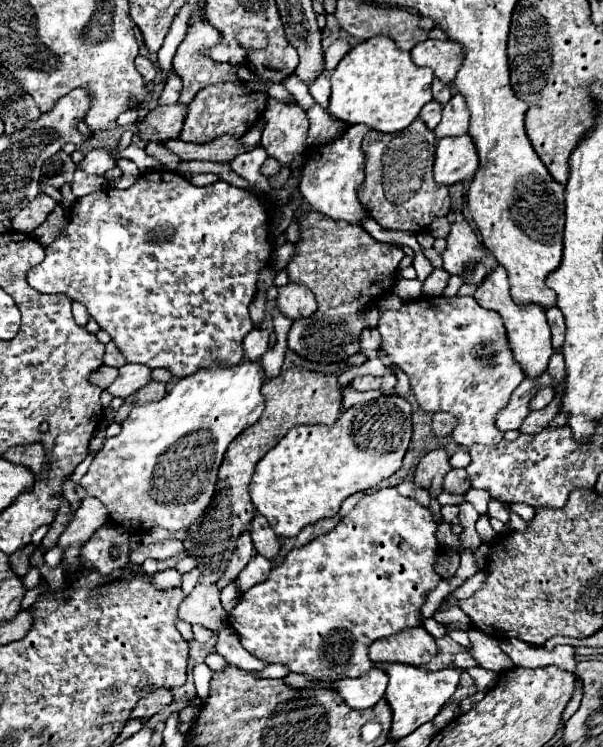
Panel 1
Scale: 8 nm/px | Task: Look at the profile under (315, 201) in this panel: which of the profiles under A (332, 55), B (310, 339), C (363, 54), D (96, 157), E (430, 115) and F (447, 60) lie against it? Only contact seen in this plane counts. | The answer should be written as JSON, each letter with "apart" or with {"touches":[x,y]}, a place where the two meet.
{"A":"apart","B":{"touches":[333,219]},"C":{"touches":[359,123]},"D":"apart","E":"apart","F":"apart"}

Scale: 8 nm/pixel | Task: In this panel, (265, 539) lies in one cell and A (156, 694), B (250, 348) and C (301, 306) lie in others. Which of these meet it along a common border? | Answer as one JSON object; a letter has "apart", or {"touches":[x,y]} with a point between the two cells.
{"A":"apart","B":"apart","C":"apart"}

